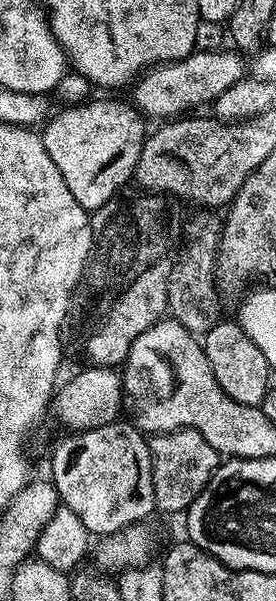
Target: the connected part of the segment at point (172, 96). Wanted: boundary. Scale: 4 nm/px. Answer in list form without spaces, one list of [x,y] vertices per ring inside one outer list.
[[[195,51],[182,61],[171,61],[163,64],[149,74],[151,87],[162,89],[162,113],[166,116],[163,118],[174,119],[193,110],[190,109],[193,105],[202,105],[205,101],[206,104],[213,102],[215,97],[221,97],[224,91],[228,91],[228,87],[243,80],[243,58],[234,51],[224,52]]]

